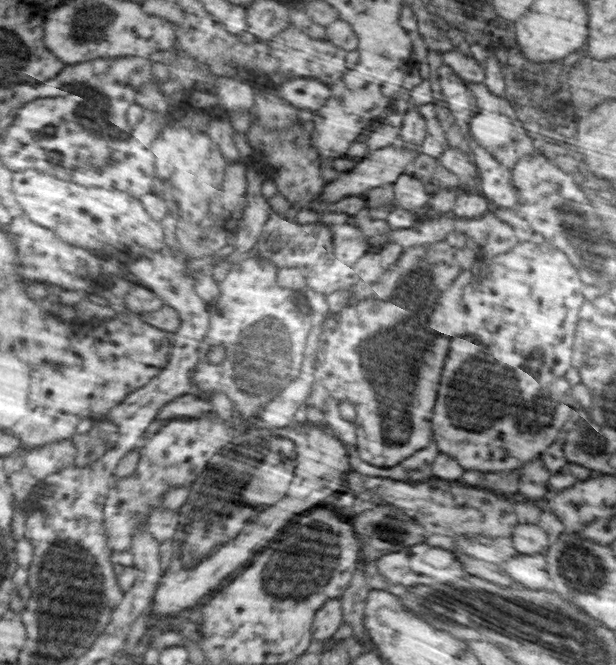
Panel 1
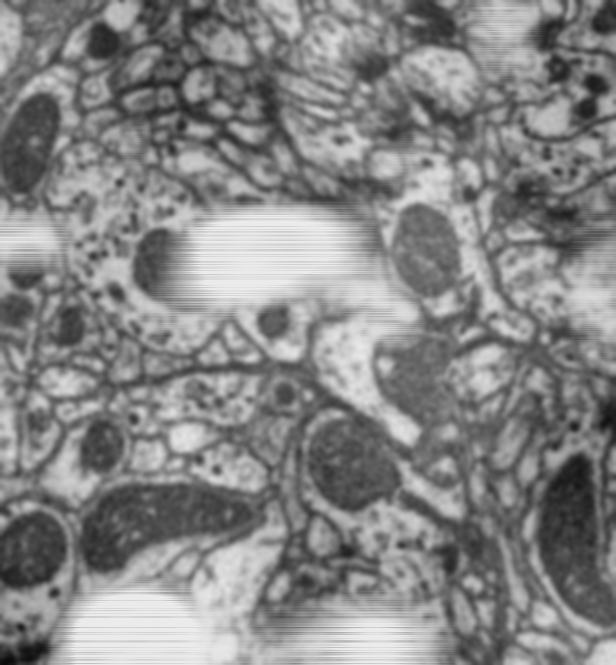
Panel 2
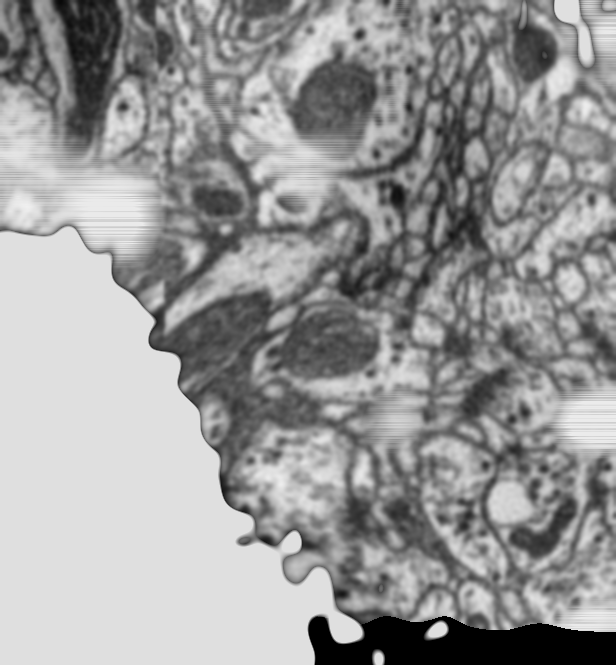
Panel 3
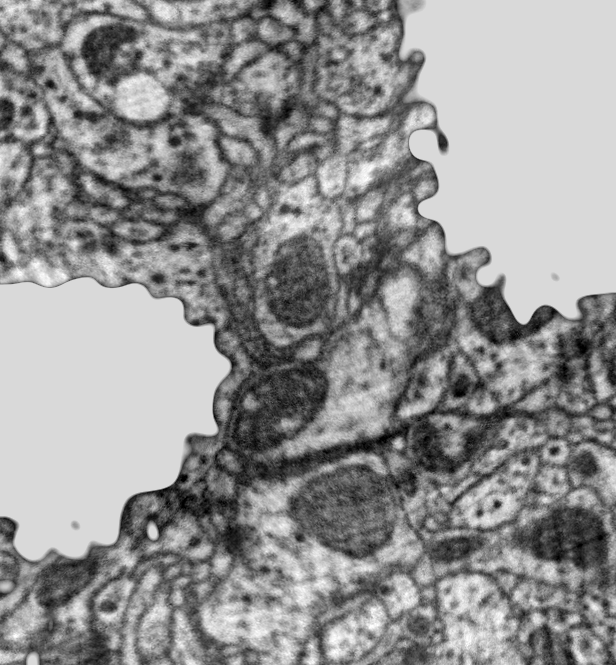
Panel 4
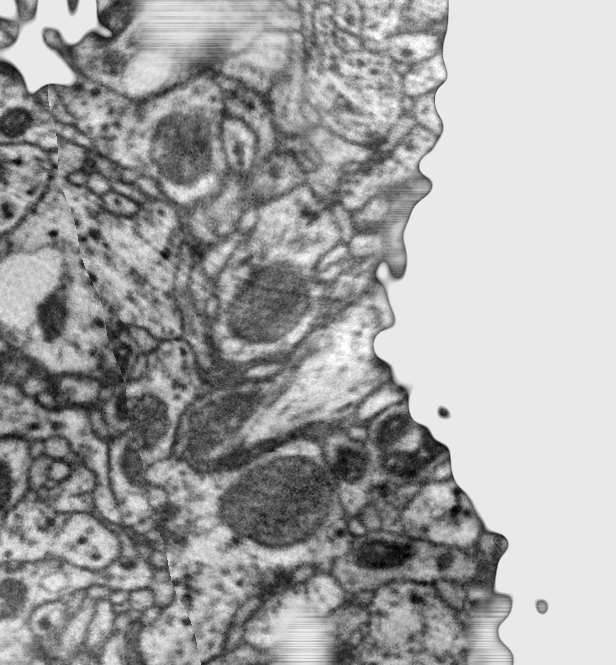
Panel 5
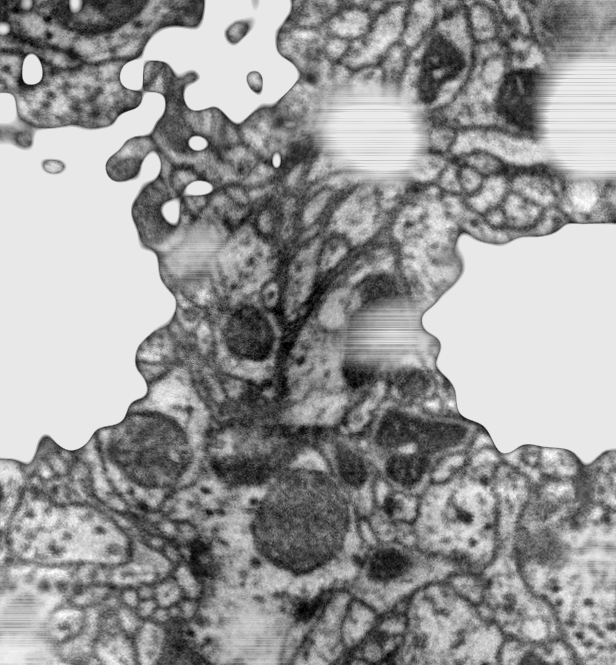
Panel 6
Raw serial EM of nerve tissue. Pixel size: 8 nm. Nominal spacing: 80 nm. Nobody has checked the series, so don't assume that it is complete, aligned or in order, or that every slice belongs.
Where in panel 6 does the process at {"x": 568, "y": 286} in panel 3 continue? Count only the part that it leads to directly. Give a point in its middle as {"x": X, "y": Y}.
{"x": 349, "y": 25}

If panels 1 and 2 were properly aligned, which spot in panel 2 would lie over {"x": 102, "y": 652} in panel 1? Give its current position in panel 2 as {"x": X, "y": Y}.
{"x": 534, "y": 587}

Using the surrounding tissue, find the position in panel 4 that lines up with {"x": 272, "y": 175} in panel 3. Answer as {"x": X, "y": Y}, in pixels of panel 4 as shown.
{"x": 449, "y": 386}

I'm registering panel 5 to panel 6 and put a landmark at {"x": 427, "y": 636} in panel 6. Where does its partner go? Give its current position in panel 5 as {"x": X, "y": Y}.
{"x": 395, "y": 633}

